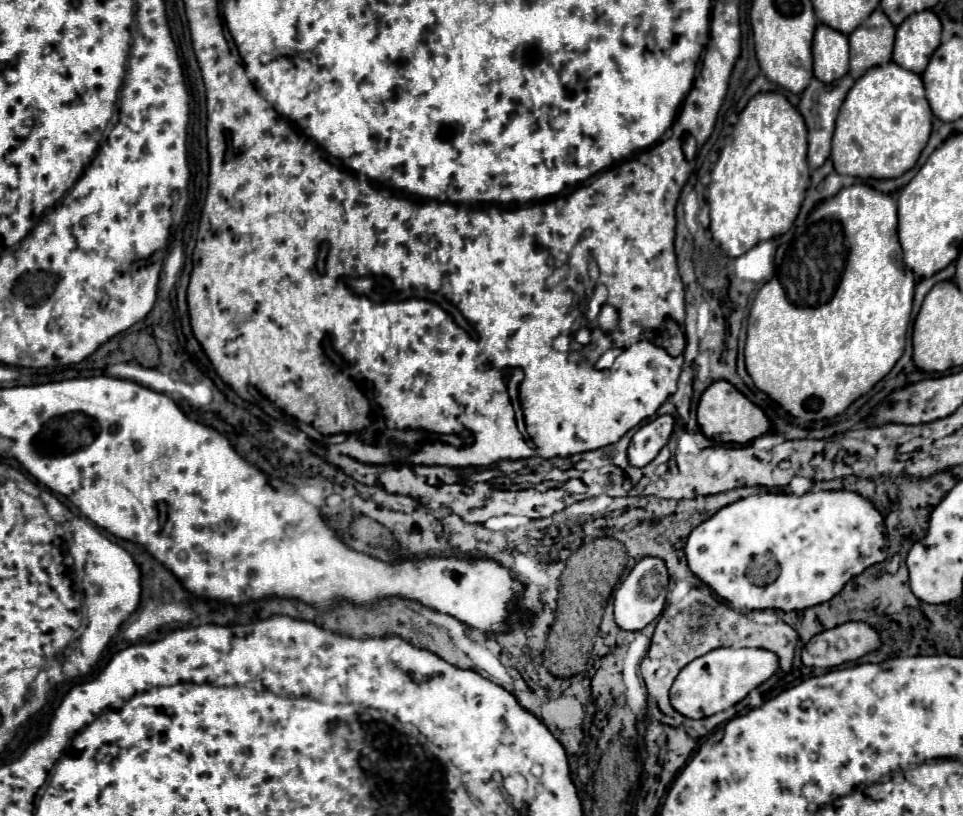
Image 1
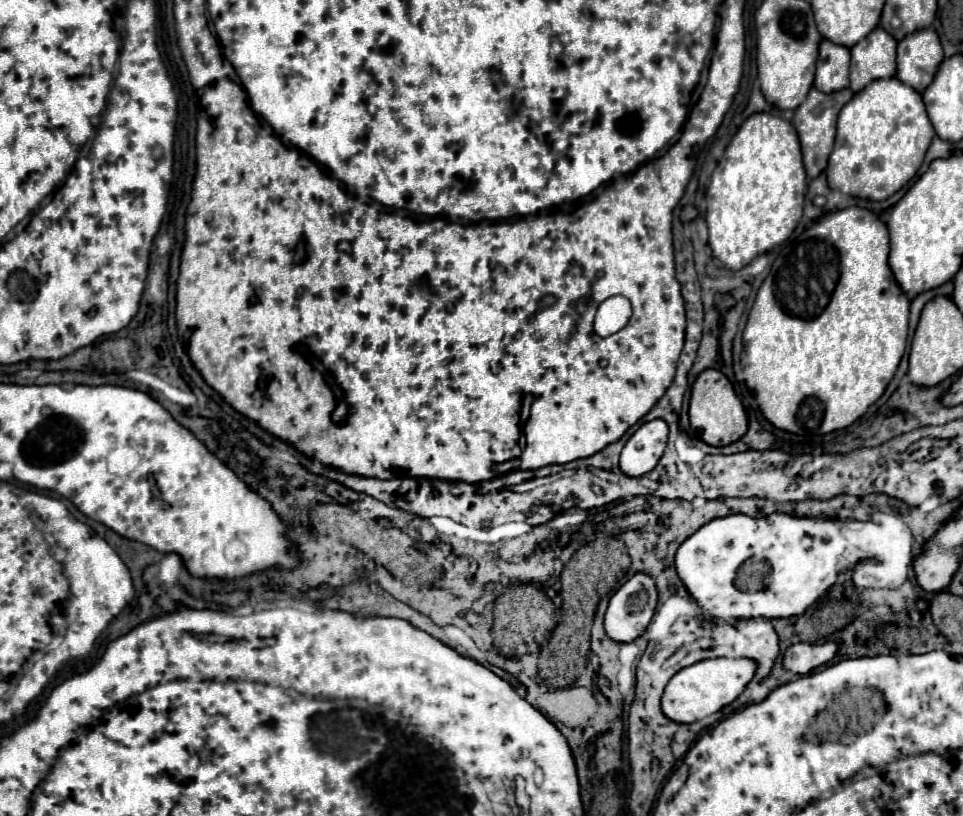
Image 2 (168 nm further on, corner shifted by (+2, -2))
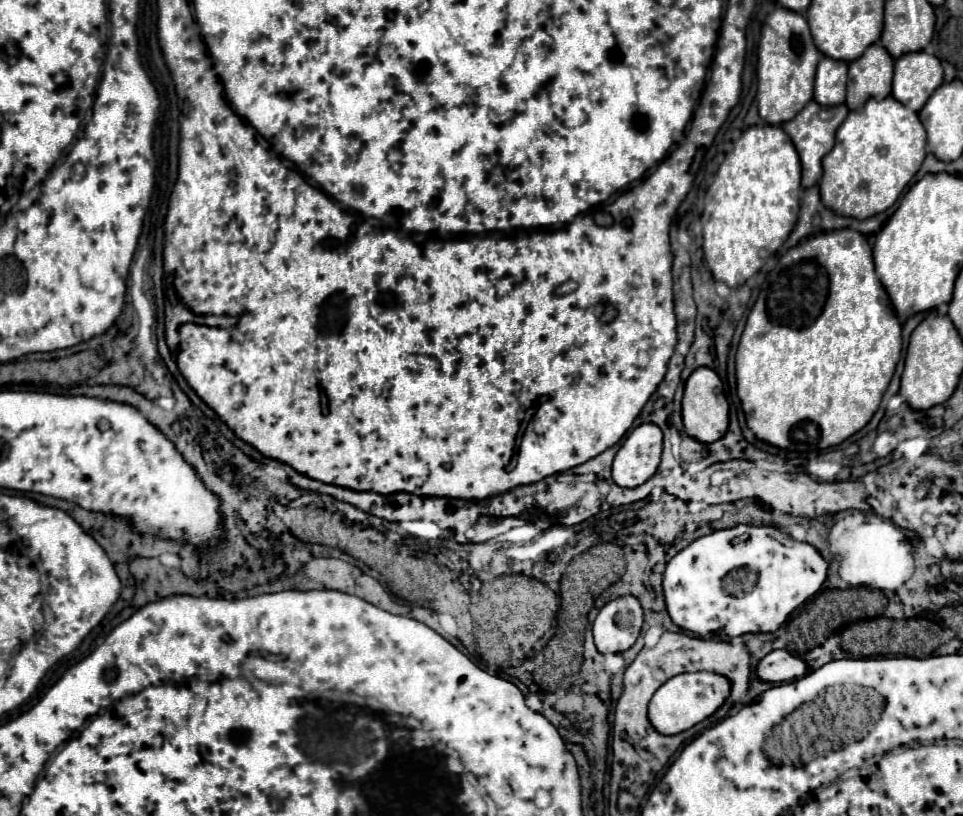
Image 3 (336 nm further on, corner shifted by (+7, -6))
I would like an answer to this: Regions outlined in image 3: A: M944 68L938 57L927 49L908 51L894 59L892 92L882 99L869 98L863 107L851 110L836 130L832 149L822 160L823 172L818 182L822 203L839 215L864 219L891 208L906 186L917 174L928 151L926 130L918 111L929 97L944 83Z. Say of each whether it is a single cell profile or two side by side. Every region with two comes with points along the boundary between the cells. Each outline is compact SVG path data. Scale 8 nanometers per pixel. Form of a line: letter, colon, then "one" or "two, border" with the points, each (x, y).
A: two, border (891, 95), (904, 104), (917, 112)

